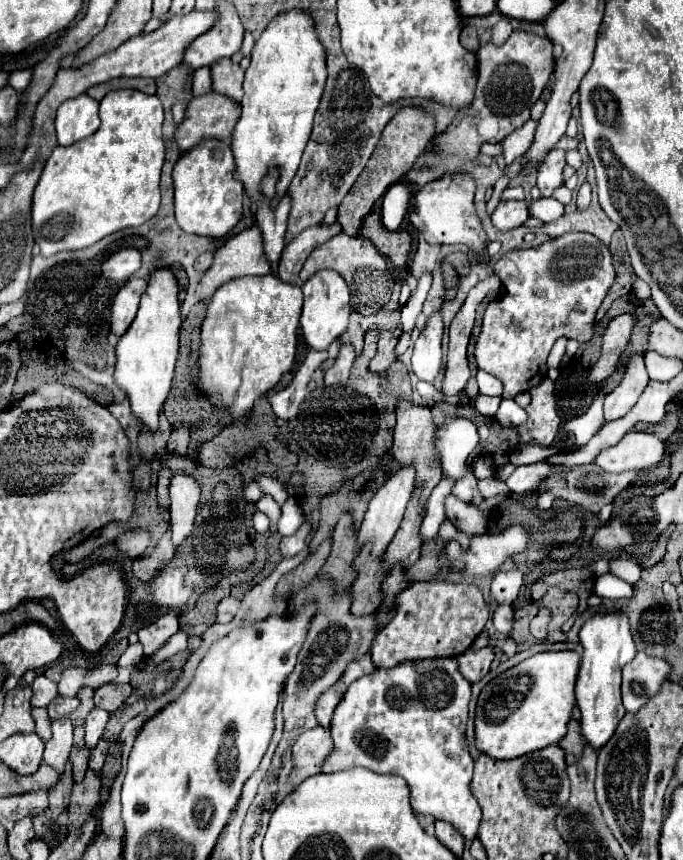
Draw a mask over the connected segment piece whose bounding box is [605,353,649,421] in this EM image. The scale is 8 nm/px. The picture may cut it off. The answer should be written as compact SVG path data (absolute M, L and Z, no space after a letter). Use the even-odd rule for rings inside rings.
M643 353L629 355L621 383L605 399L605 421L613 421L629 413L647 383L649 377L643 365Z

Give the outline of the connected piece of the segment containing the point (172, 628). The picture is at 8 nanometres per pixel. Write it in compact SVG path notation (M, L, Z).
M167 613L161 619L157 619L155 623L151 623L149 627L139 629L139 643L145 649L145 655L149 657L155 649L159 649L169 637L173 637L179 631L179 621L175 613Z

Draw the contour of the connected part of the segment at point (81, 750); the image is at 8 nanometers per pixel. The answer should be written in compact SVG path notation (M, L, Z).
M75 727L75 743L71 749L71 765L73 765L73 781L81 783L87 771L87 761L89 761L89 749L85 747L83 741L83 727Z

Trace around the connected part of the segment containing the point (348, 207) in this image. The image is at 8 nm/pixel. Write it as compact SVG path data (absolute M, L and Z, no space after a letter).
M401 107L397 111L397 115L385 125L381 139L379 139L369 163L365 165L363 173L357 177L351 191L345 195L345 199L339 205L337 223L343 227L343 233L347 233L351 237L359 235L361 223L367 217L367 213L373 209L375 201L379 201L393 183L403 179L413 169L417 157L423 153L423 149L433 139L433 135L435 135L435 117L431 113L423 111L421 107Z

